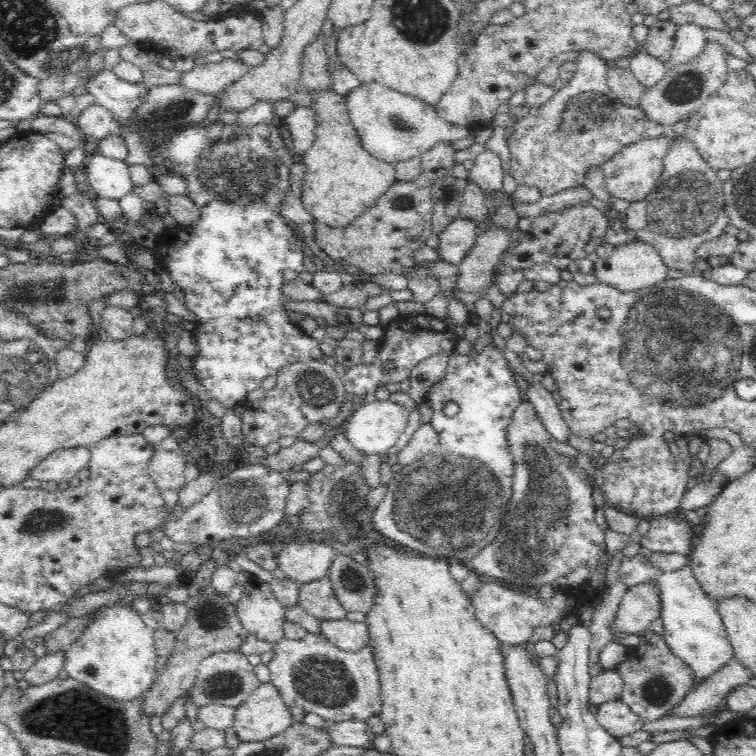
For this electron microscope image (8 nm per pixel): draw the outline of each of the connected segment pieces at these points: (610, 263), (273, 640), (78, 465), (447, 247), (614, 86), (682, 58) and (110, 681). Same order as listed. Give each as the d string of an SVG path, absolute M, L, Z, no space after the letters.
M641 242L618 246L607 258L596 260L594 270L600 283L608 284L620 292L636 292L665 281L669 268L654 247Z
M249 576L242 588L237 615L248 634L272 645L284 640L285 607L274 597L271 584Z
M86 447L56 450L28 472L25 484L69 483L83 468L89 467L90 458L90 449Z
M456 216L439 236L439 247L441 261L454 265L460 265L476 244L478 226L475 220L465 216Z
M616 66L608 69L607 85L623 105L633 109L639 106L644 87L640 86L630 68Z
M691 23L678 25L673 41L670 65L685 65L702 54L707 41L700 26Z
M118 604L98 611L80 638L67 648L65 671L70 678L79 680L108 699L127 703L145 696L151 689L159 674L156 660L154 631L147 627L138 611Z

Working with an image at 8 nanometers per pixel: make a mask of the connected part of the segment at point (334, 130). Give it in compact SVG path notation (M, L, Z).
M332 90L310 92L308 95L314 99L310 108L314 110L318 127L312 146L300 157L306 172L302 182L302 204L318 222L348 226L398 181L396 169L389 162L373 157L363 147L350 119L344 95Z

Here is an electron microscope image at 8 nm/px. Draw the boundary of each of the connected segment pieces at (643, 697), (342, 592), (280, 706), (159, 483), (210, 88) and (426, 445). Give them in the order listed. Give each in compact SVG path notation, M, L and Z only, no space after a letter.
M646 628L638 635L648 638L646 644L632 646L628 650L628 657L616 666L616 673L624 681L621 698L632 709L636 716L646 720L660 720L663 716L670 716L675 708L687 697L692 689L699 683L689 664L676 656L666 639L660 634L654 634Z
M336 555L329 575L338 601L347 612L370 612L378 596L375 576L368 566L359 564L350 555Z
M271 681L262 683L236 708L236 735L244 742L273 738L294 724L291 710Z
M156 448L149 463L150 477L160 493L168 490L178 492L185 484L184 471L188 463L183 451L166 452Z
M224 59L218 63L194 65L189 72L181 73L178 85L202 95L216 95L236 82L249 67L246 63Z
M430 423L421 424L414 431L408 444L396 453L398 461L403 466L417 464L424 456L432 453L438 443L439 436L434 427Z

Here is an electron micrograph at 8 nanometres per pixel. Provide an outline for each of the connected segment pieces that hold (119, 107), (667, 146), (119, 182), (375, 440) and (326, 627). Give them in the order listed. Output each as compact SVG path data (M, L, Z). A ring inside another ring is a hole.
M103 68L86 84L86 92L95 98L95 103L114 115L115 124L126 123L141 106L140 96L148 88L144 83L132 84L121 79L113 70Z
M663 134L624 146L620 152L612 155L610 160L602 163L606 179L606 191L612 197L627 201L642 201L654 188L664 170L664 157L670 152L675 140Z
M96 153L87 157L81 173L85 174L96 196L120 200L132 193L132 186L135 185L129 167L125 161Z
M388 399L371 403L360 402L344 421L341 431L348 442L366 456L383 456L391 453L392 446L398 442L398 437L406 428L408 415L409 412L404 406Z
M346 618L320 620L320 632L332 644L344 650L360 650L370 642L369 626L363 622L351 622Z

